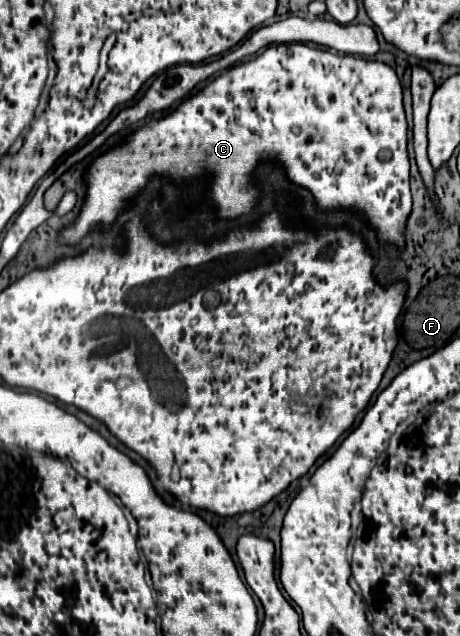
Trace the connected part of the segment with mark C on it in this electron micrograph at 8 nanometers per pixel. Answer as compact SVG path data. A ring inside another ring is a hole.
M278 44L250 62L226 70L214 78L200 94L188 98L170 116L136 130L126 142L114 146L90 166L88 198L72 228L62 232L62 244L76 244L94 224L112 224L124 200L146 186L152 174L170 174L180 182L190 182L204 172L212 174L210 198L218 206L220 218L238 218L250 212L258 190L250 174L258 160L280 160L288 178L308 188L320 208L352 208L376 228L378 238L404 244L404 224L412 208L408 186L408 128L402 108L402 88L396 72L382 62L360 56L338 56L306 44Z

